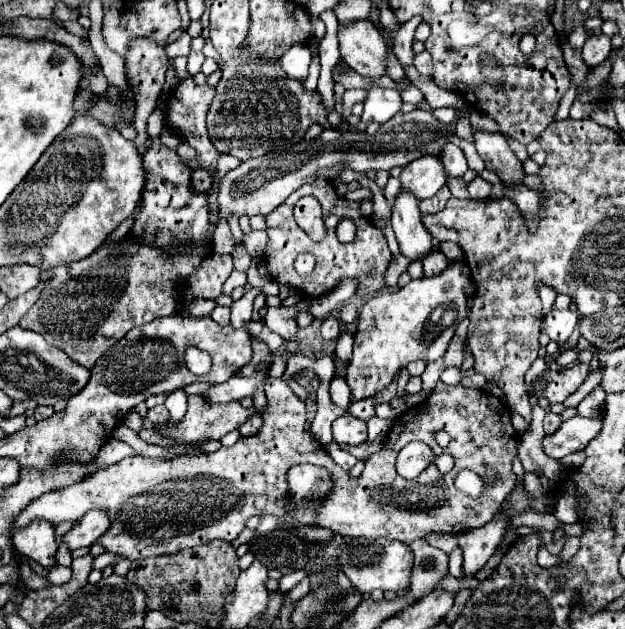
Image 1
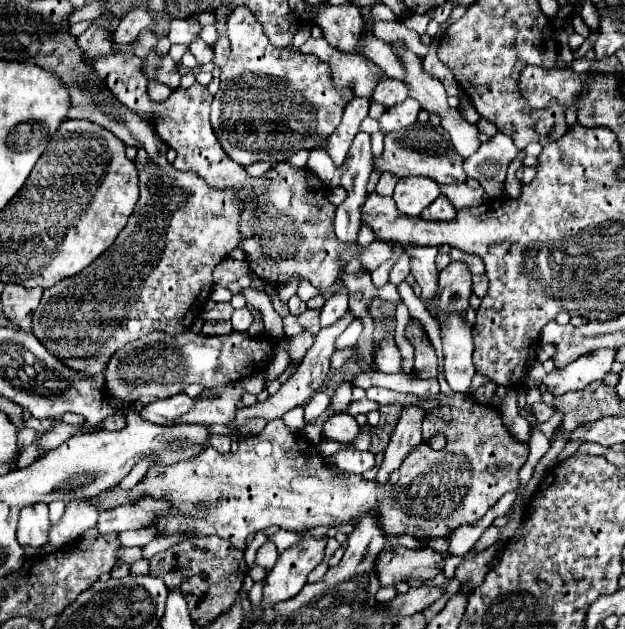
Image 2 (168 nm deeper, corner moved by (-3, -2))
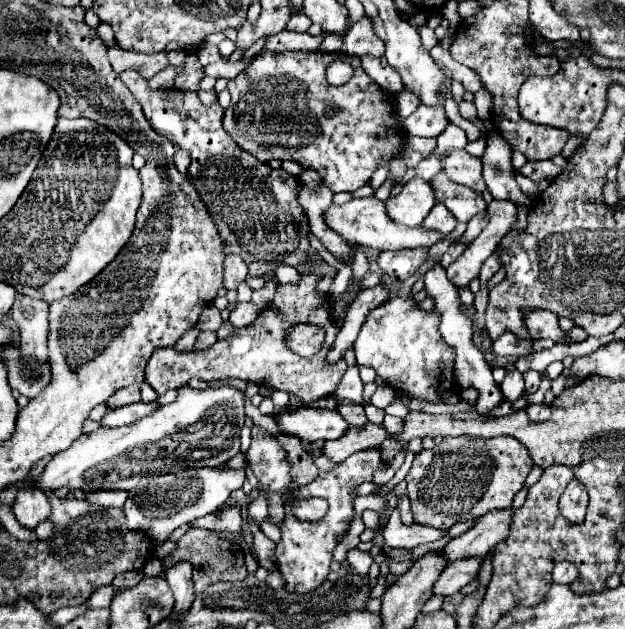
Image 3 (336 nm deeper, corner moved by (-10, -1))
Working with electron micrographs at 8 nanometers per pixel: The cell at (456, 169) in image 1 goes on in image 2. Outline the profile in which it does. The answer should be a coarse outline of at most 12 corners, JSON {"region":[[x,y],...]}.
{"region":[[497,132],[465,160],[487,198],[501,198],[519,152]]}

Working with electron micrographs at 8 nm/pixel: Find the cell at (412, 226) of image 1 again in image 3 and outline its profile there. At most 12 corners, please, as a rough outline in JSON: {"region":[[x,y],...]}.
{"region":[[432,265],[426,293],[440,335],[454,349],[456,385],[476,387],[478,413],[504,401],[480,349],[458,287]]}

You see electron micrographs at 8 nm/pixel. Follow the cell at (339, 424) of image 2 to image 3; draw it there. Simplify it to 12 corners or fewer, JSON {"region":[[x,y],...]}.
{"region":[[304,407],[280,417],[302,441],[338,439],[348,423],[336,409]]}

